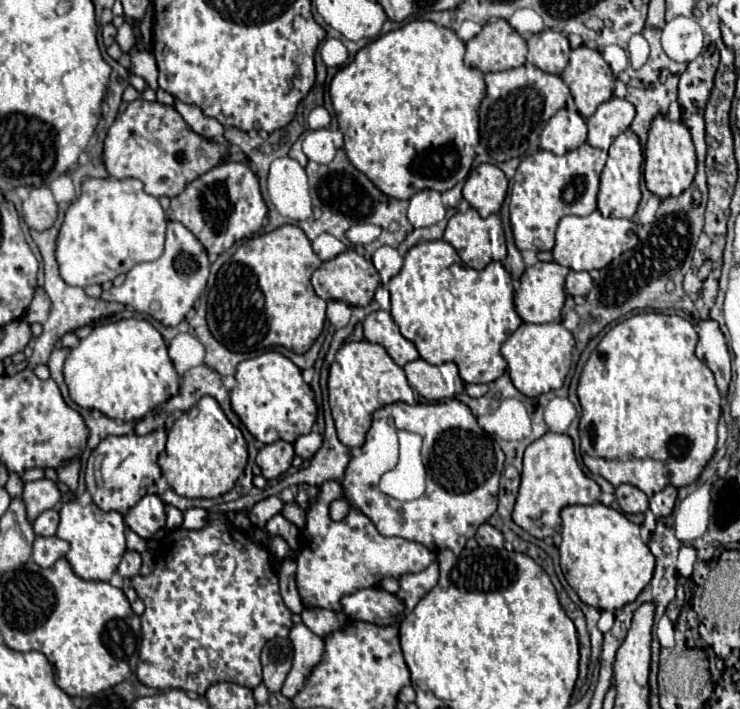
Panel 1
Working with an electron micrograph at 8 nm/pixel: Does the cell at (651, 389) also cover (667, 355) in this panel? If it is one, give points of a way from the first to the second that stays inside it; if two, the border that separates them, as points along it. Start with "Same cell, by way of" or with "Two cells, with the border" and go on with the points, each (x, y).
Same cell, by way of (657, 371)

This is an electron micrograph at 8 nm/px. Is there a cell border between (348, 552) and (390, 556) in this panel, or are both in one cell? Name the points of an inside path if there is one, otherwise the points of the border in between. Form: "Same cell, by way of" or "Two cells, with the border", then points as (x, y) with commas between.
Same cell, by way of (367, 559)

